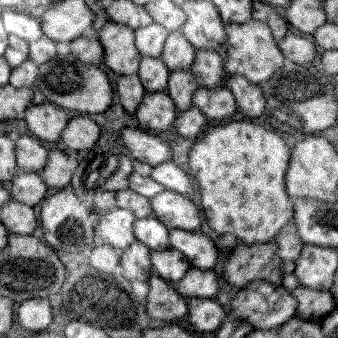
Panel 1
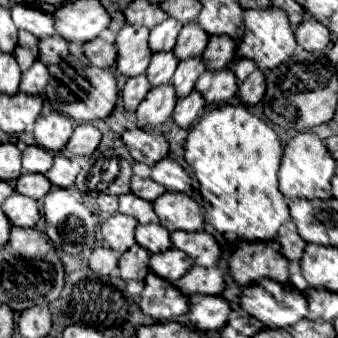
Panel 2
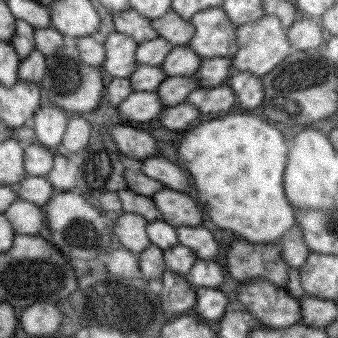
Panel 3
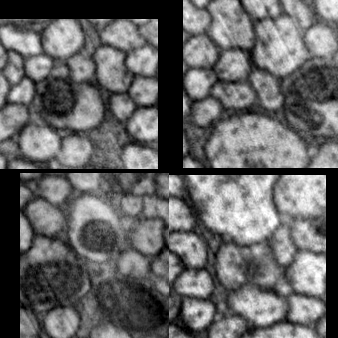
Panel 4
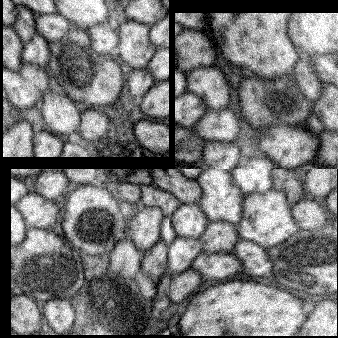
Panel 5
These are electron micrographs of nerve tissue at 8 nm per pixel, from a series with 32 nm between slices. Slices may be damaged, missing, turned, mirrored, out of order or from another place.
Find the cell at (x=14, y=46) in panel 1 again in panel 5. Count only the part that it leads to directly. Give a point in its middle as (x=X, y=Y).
(x=26, y=26)

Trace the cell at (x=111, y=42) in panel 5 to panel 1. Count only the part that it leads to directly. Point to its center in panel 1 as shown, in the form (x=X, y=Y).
(x=89, y=49)

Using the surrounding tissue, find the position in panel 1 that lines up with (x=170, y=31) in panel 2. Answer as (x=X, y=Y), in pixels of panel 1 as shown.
(x=157, y=36)

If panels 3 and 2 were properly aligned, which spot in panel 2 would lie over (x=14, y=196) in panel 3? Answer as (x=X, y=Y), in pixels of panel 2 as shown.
(x=13, y=190)

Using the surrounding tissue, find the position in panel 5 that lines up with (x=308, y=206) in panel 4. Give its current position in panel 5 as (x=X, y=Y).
(x=322, y=40)

